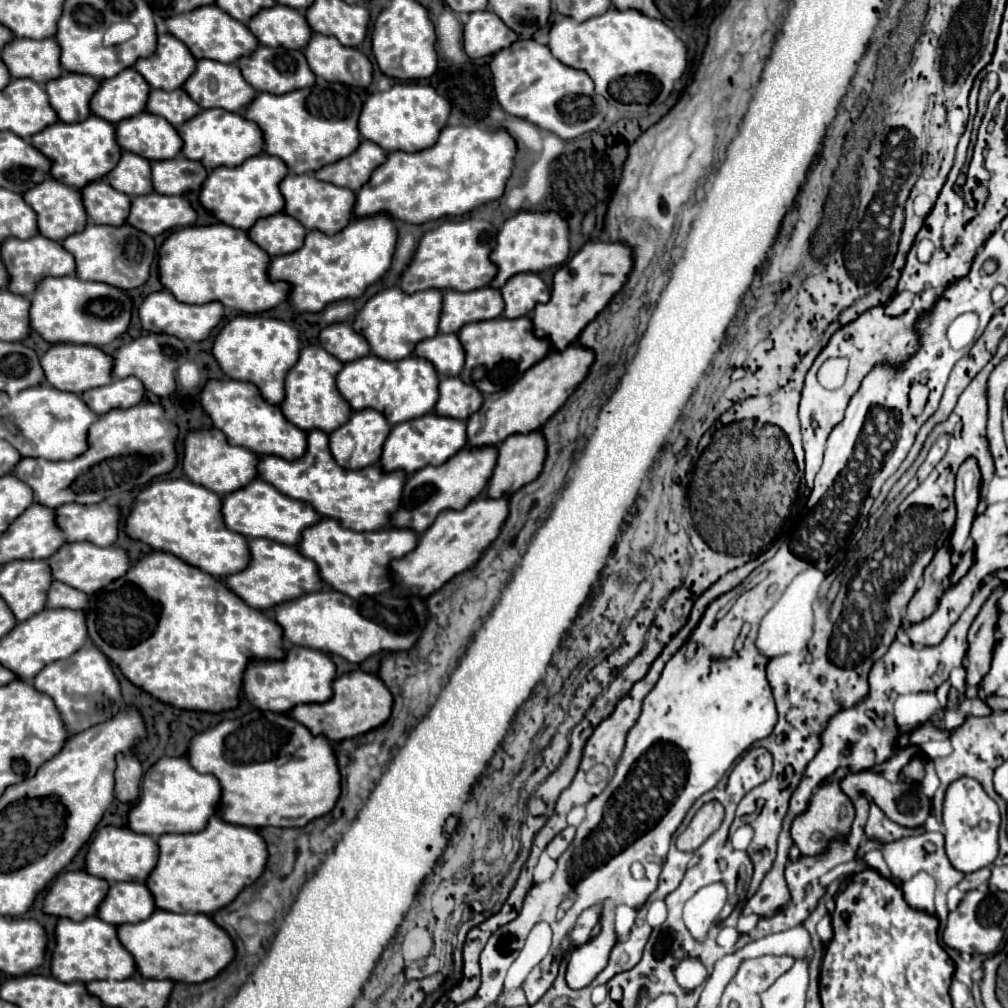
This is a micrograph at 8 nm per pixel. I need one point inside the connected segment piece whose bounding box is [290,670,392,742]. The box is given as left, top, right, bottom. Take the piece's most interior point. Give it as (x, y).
(361, 702)

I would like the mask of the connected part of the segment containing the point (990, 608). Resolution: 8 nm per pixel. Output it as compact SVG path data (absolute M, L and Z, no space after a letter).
M998 588L998 592L994 592L990 600L986 600L974 624L970 626L968 654L966 654L966 664L964 664L968 688L978 686L990 670L990 660L992 660L992 650L994 650L994 630L996 630L996 620L998 620L996 602L1004 594L1004 590L1006 588Z

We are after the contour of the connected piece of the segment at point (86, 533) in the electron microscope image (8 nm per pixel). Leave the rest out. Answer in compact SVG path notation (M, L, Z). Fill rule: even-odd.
M64 504L56 508L56 524L66 534L66 542L92 542L112 546L118 538L118 508L102 504Z

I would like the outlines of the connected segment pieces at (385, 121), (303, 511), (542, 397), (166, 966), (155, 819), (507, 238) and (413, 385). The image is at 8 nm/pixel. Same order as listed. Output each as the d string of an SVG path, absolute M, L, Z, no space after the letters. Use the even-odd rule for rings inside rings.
M394 84L386 92L370 94L358 118L358 130L362 138L378 144L386 152L420 152L438 140L440 130L446 126L448 114L450 104L432 86Z
M254 478L244 488L238 488L222 498L222 520L226 528L246 536L246 538L268 538L282 544L296 546L300 534L306 526L312 526L320 520L320 514L306 502L294 500L278 492L272 484L266 484L262 478Z
M576 342L562 350L550 352L544 360L534 364L534 368L526 370L520 380L502 392L494 392L484 398L480 410L466 420L468 432L468 448L488 448L502 444L512 434L530 434L540 430L552 414L556 414L568 396L578 388L578 384L586 378L588 368L594 360L594 354L588 348L578 346Z
M154 910L152 916L142 922L120 924L118 938L134 956L138 972L154 980L174 980L186 984L206 982L234 958L234 944L230 936L218 928L208 914L174 914Z
M160 758L142 778L144 792L140 800L128 812L128 828L138 834L162 836L166 832L190 834L200 832L206 820L216 812L220 800L220 784L216 776L196 772L188 760L182 758Z
M518 212L510 220L504 222L502 230L498 232L496 248L490 254L490 260L496 264L498 274L490 282L494 288L502 288L508 278L520 272L542 272L550 266L558 266L568 256L568 224L558 214L532 214L532 212Z
M368 354L362 360L344 364L340 374L336 376L336 386L354 412L374 408L382 412L392 426L430 414L438 400L438 374L434 372L434 368L430 368L430 364L426 364L426 360L418 360L416 356L388 362L374 354Z

